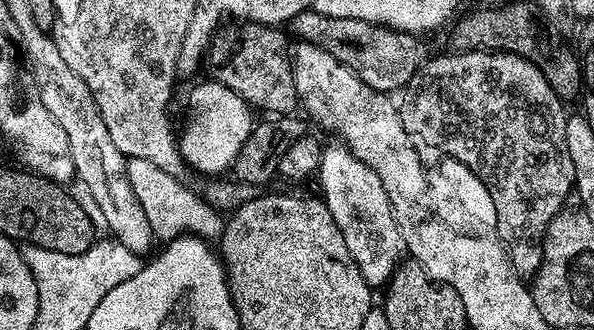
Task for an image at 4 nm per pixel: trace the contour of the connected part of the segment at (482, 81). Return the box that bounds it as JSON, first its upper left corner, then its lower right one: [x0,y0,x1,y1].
[398,51,575,277]

